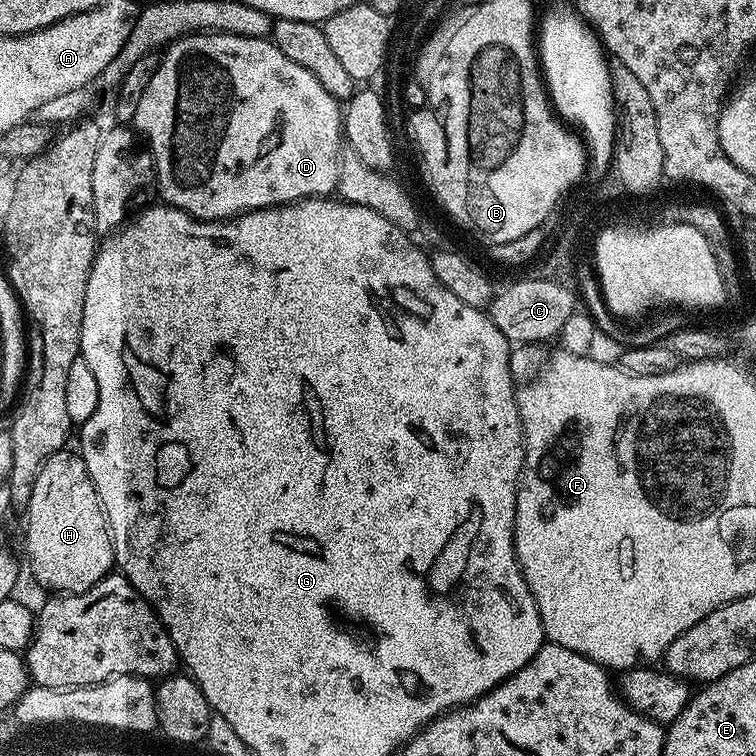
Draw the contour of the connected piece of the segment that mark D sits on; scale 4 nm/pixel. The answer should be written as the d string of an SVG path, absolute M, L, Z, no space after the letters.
M198 32L173 40L160 56L160 65L154 70L149 85L138 102L134 128L139 135L152 139L152 143L146 148L151 153L152 161L160 164L156 184L159 199L174 208L182 209L195 220L226 221L239 216L241 212L250 212L253 208L274 208L277 204L293 204L295 200L328 198L336 192L342 155L341 105L326 90L326 86L322 86L322 82L318 82L318 78L310 74L310 70L298 66L298 62L290 62L290 58L286 58L286 54L282 54L282 50L278 50L271 39L263 36Z

